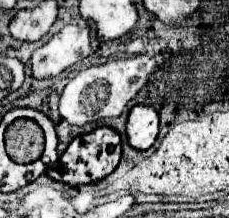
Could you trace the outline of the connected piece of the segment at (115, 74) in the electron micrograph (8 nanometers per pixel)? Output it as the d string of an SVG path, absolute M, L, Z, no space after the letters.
M136 54L130 58L118 58L100 66L90 66L80 70L64 88L60 96L60 116L70 124L82 126L86 122L96 122L102 118L120 116L126 104L146 86L150 74L156 70L156 56Z

